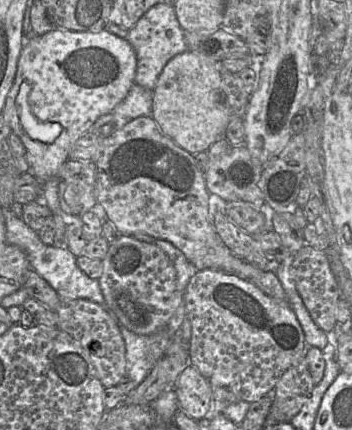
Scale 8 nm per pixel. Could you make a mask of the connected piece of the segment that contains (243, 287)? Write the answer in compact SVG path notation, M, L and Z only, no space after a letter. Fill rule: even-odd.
M204 269L190 279L185 293L186 317L192 327L189 347L190 364L211 385L224 386L236 399L253 403L272 395L281 376L299 363L309 347L302 327L287 301L265 294L255 284L222 270Z

